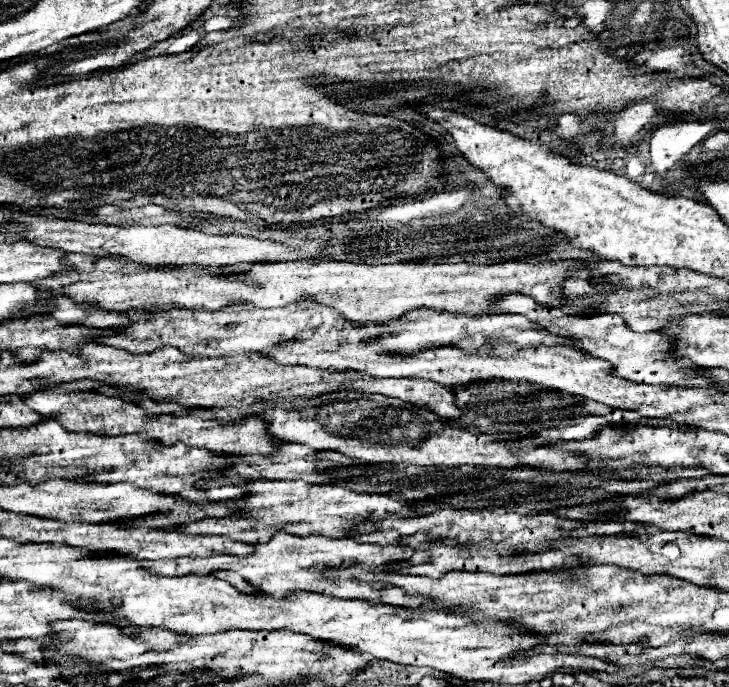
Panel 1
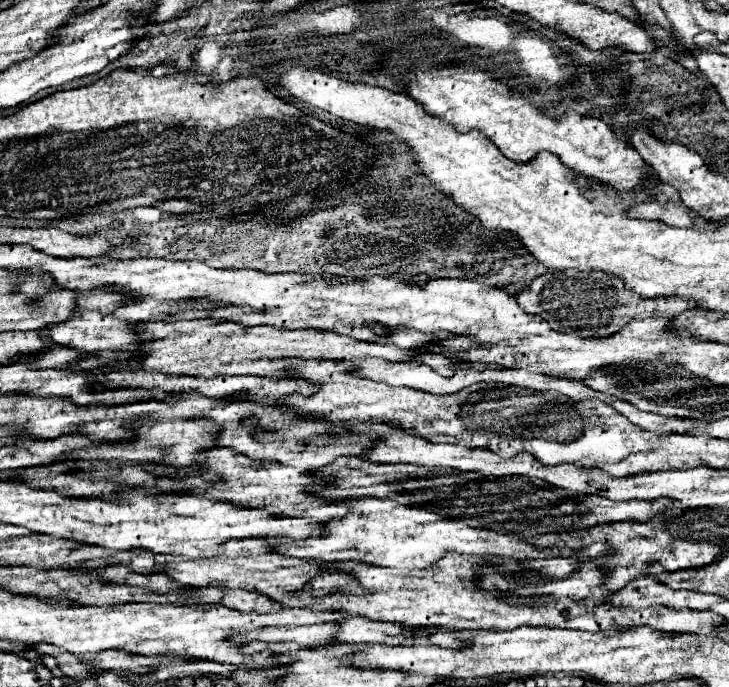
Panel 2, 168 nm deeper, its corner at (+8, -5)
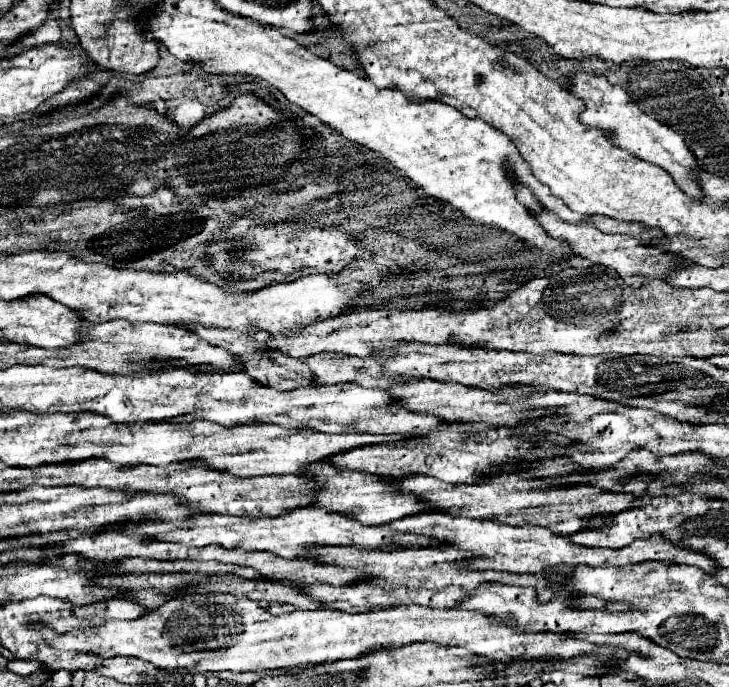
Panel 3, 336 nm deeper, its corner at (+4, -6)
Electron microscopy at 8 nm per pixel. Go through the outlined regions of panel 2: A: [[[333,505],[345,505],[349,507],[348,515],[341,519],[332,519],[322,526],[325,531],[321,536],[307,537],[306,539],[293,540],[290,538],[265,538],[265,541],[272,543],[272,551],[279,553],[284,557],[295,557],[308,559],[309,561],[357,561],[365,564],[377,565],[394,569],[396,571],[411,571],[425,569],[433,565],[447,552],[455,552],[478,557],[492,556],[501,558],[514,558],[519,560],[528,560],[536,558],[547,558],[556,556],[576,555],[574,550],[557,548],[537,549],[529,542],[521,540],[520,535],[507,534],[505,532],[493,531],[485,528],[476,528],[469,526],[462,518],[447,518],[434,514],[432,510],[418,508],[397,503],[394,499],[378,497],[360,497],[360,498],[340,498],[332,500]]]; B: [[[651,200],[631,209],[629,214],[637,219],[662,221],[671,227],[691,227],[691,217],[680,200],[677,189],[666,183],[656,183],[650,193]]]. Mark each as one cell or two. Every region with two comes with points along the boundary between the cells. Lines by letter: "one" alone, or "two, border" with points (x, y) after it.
A: one
B: one

